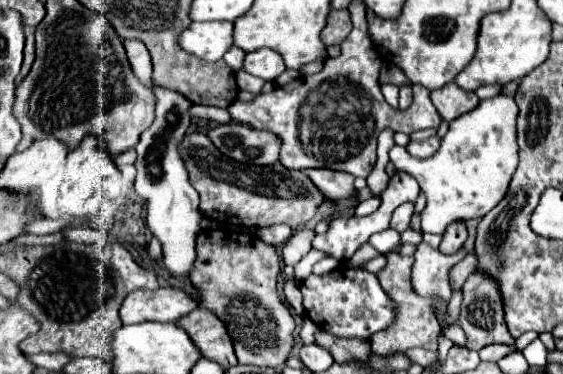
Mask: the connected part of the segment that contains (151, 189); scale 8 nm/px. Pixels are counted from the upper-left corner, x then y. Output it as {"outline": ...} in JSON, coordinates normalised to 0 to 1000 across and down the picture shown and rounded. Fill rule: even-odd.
{"outline":[[[274,230],[277,257],[277,321],[274,332],[252,358],[249,385],[242,385],[245,428],[242,428],[242,519],[259,535],[259,599],[270,620],[270,631],[288,652],[288,706],[298,727],[309,738],[337,738],[345,701],[348,701],[348,631],[359,615],[362,572],[355,567],[352,545],[355,529],[345,513],[345,503],[334,487],[334,460],[327,449],[327,433],[316,412],[316,380],[334,353],[337,310],[334,289],[337,273],[320,257],[316,246],[306,246],[298,235]]]}

